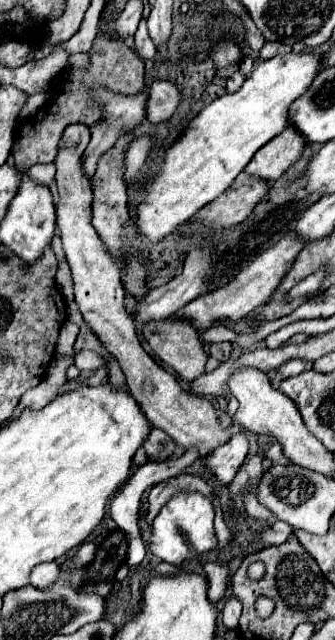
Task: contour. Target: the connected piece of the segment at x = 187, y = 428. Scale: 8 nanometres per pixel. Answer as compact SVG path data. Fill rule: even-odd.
M69 125L59 141L59 151L55 157L57 167L57 229L63 239L63 251L67 255L67 263L73 273L75 283L75 303L87 325L95 331L95 335L103 341L107 351L119 361L131 395L135 395L141 411L149 419L151 427L165 431L171 435L183 449L197 447L201 457L209 455L219 445L227 443L231 433L225 431L225 423L219 419L217 409L211 401L203 397L195 397L177 383L177 379L159 367L141 347L137 339L135 321L131 311L125 307L125 289L121 283L119 267L115 259L107 253L101 243L97 231L91 225L91 183L83 171L83 151L89 143L89 127L87 125Z

